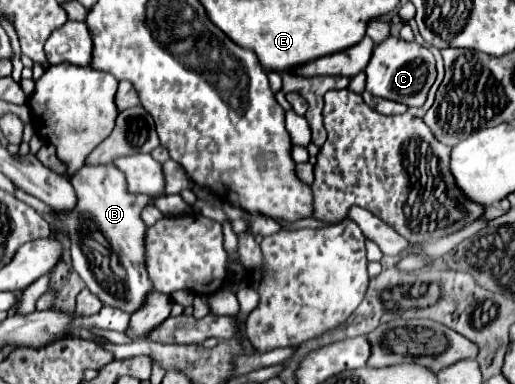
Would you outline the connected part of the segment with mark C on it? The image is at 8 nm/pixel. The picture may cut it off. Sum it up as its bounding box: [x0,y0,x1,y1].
[366,37,436,107]

